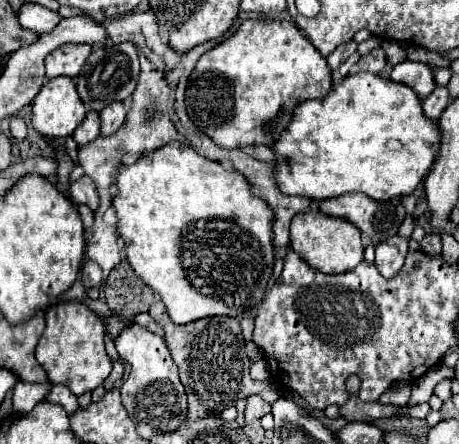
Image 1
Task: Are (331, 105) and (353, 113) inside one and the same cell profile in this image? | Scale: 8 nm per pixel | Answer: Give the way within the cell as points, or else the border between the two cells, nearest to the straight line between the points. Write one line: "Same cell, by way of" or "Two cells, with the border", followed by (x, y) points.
Same cell, by way of (331, 115)

